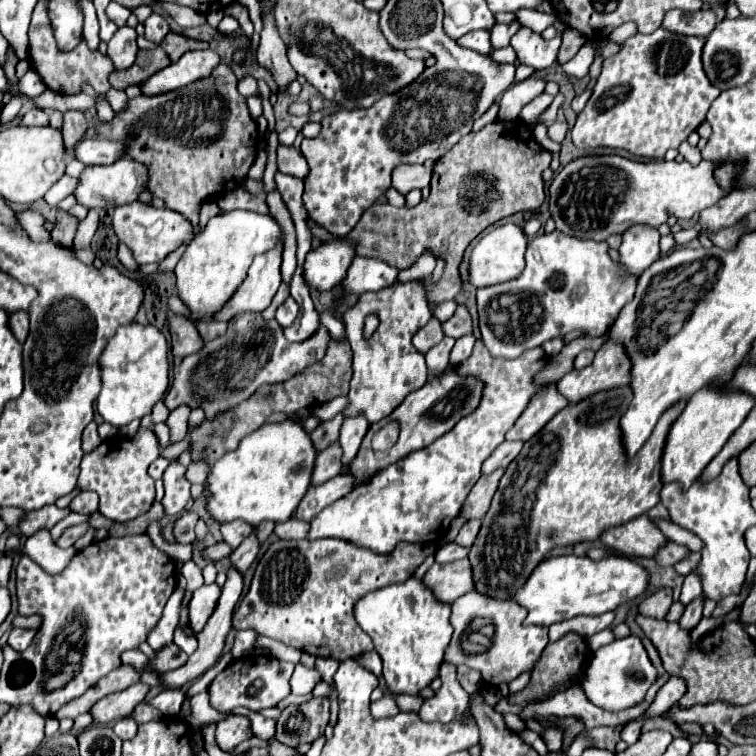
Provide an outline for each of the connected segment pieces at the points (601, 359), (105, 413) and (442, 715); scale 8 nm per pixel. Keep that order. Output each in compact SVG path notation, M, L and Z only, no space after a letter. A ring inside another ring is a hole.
M608 339L596 351L596 357L588 367L584 367L580 371L570 371L558 381L558 391L570 403L578 403L586 397L590 397L592 393L628 385L630 369L632 369L632 365L628 363L628 355L624 355L624 347L620 347L620 343L612 343L612 339Z
M130 323L120 327L108 341L98 361L102 389L96 399L96 411L114 427L124 427L134 419L150 415L156 401L168 391L168 343L154 325Z
M442 663L440 679L442 679L442 687L434 693L434 697L424 701L420 709L420 717L424 721L452 723L452 719L458 719L468 709L468 693L456 681L454 665Z

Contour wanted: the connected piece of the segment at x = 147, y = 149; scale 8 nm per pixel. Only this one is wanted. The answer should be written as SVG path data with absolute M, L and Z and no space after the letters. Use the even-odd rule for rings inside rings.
M226 63L216 65L210 79L202 79L192 85L186 85L186 87L180 87L180 89L174 89L174 91L168 91L168 93L156 95L156 97L140 95L140 97L128 99L126 109L120 113L114 113L112 121L108 121L108 123L102 123L100 119L96 121L96 133L102 135L104 139L112 139L112 141L122 141L124 133L130 135L130 143L124 149L124 157L144 163L148 167L148 193L152 197L162 199L164 207L184 215L192 223L194 229L198 229L198 209L204 201L216 199L222 193L238 189L246 183L248 169L252 167L252 163L256 159L256 141L258 141L256 121L250 117L246 99L238 93L238 81ZM216 117L224 119L224 121L222 121L220 137L212 141L212 133L204 133L204 131L208 129L208 121L212 123ZM184 135L186 135L186 139L190 139L192 147L188 147L188 145L182 147Z

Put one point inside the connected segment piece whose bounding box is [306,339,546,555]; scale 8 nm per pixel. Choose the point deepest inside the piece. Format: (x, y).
(413, 500)

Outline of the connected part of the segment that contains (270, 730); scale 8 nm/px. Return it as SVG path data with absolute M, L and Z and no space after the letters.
M236 707L230 711L230 715L244 715L250 719L250 723L254 725L252 731L254 731L254 737L258 739L272 739L276 735L276 721L272 719L266 719L262 717L260 713L254 713L254 711L248 711L244 707Z

